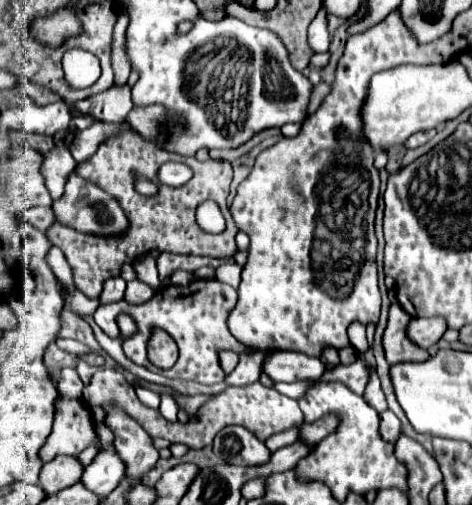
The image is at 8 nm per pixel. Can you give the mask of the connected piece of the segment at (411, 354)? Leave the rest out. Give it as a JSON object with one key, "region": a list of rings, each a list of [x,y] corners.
{"region":[[[393,303],[387,317],[387,327],[383,331],[383,351],[387,363],[403,363],[403,361],[423,361],[429,359],[429,353],[421,347],[415,347],[407,335],[405,325],[411,319],[399,303]]]}

